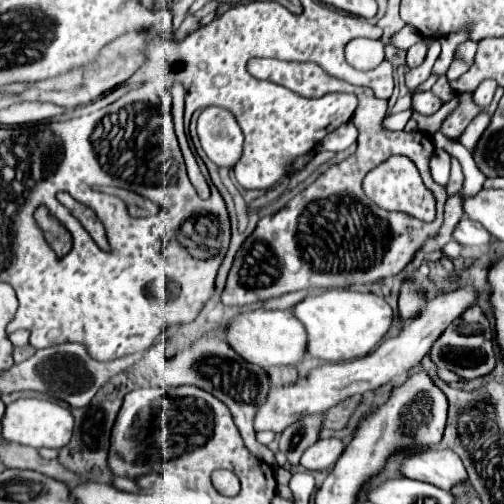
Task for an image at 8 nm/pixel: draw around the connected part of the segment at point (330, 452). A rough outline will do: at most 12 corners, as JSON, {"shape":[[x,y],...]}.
{"shape":[[320,439],[300,459],[308,471],[334,467],[344,443]]}

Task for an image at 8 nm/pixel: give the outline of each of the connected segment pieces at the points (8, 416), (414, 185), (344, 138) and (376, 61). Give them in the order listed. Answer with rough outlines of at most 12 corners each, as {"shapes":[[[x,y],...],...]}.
{"shapes":[[[44,399],[6,407],[2,437],[62,449],[74,431],[70,409]],[[392,155],[364,177],[378,207],[426,223],[434,193],[416,165]],[[352,121],[318,145],[318,151],[344,151],[358,141]],[[374,39],[346,43],[346,61],[360,71],[378,67],[385,45]]]}

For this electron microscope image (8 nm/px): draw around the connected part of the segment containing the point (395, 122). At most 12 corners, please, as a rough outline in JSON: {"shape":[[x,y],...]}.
{"shape":[[412,111],[384,117],[382,127],[402,131]]}

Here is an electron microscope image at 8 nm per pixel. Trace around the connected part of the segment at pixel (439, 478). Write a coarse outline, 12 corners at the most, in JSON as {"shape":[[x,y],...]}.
{"shape":[[426,449],[402,473],[446,491],[468,481],[450,449]]}

